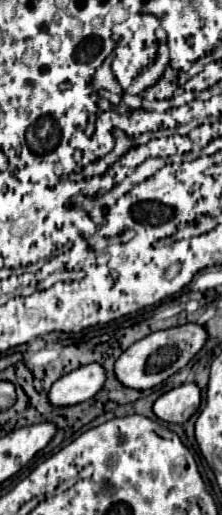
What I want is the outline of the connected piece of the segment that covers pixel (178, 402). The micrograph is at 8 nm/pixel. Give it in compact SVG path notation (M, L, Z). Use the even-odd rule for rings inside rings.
M184 383L156 399L152 411L166 423L186 423L200 407L200 389L196 383Z

